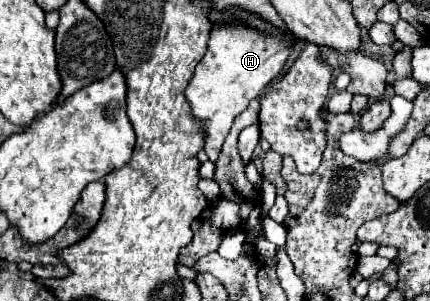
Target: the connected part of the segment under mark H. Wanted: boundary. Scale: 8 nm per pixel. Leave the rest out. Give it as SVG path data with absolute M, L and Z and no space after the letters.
M239 21L215 25L207 43L207 53L199 61L185 91L187 101L191 101L193 115L209 117L205 139L205 153L209 155L209 161L217 161L235 117L249 105L251 99L259 99L263 89L279 77L289 55L293 53L293 43L295 41L289 37L279 37L273 33L269 35Z

